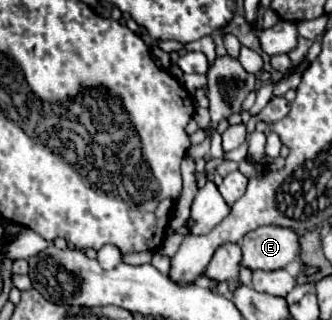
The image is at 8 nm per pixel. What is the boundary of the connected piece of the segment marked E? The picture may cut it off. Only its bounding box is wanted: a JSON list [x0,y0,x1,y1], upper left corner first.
[242,227,300,271]

